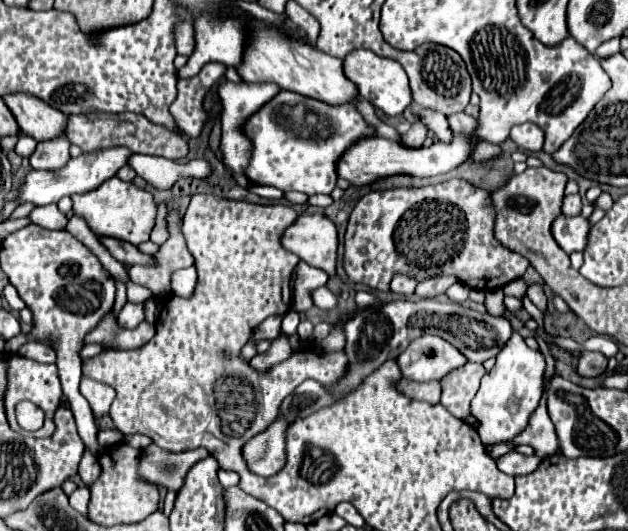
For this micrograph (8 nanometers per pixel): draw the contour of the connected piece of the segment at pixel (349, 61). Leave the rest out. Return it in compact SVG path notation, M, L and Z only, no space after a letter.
M354 50L344 58L344 72L358 86L360 96L366 98L372 106L384 110L388 116L400 116L412 104L406 72L392 58L382 58L370 50Z

